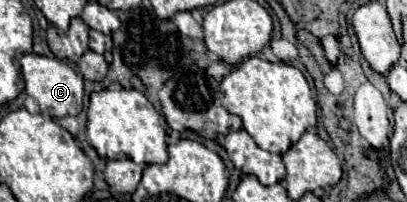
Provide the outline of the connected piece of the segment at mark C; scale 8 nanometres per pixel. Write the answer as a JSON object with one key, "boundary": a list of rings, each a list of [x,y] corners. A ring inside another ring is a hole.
{"boundary":[[[30,52],[20,58],[20,68],[22,68],[24,82],[26,82],[26,94],[38,100],[40,110],[44,114],[50,114],[52,118],[62,118],[68,114],[76,116],[82,110],[84,84],[82,84],[82,78],[66,62]]]}

